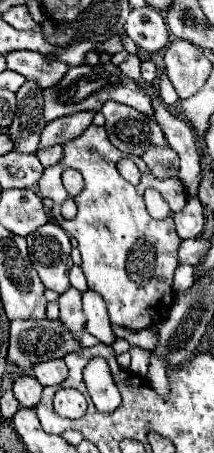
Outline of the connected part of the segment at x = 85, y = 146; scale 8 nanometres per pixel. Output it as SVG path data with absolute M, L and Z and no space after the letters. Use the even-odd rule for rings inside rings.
M90 126L82 136L64 144L62 162L46 168L38 186L42 198L50 198L54 202L52 218L56 220L56 224L62 226L78 242L88 288L104 298L112 322L138 332L158 324L174 302L172 276L180 266L178 246L182 242L176 234L172 216L168 216L166 220L150 218L144 206L142 192L146 188L158 190L168 202L170 210L178 212L186 204L186 190L178 178L158 180L148 170L142 158L134 158L142 176L140 184L132 186L116 170L116 162L122 156L124 154L116 150L106 138L104 128ZM66 168L78 170L86 182L84 190L74 198L78 214L72 220L64 220L60 214L60 204L68 198L68 192L64 190L60 178Z

